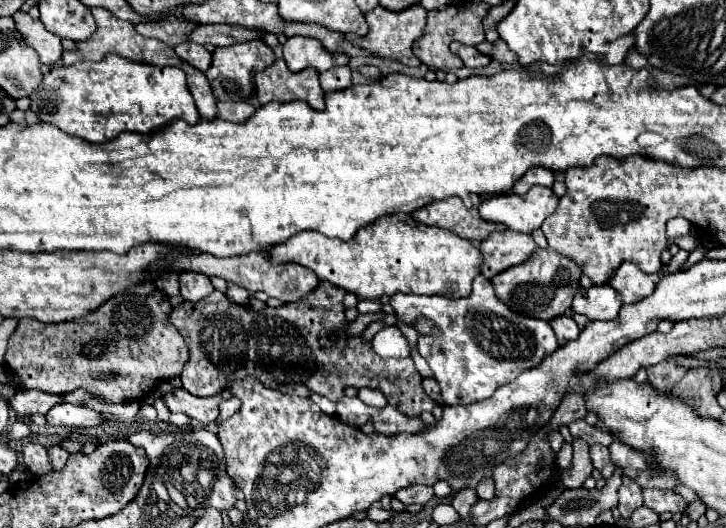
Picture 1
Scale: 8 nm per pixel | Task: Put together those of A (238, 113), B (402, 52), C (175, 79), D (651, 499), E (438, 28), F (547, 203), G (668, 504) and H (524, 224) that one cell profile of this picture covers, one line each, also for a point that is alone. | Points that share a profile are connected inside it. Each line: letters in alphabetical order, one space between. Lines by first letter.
A
B
C
D G
E
F H

